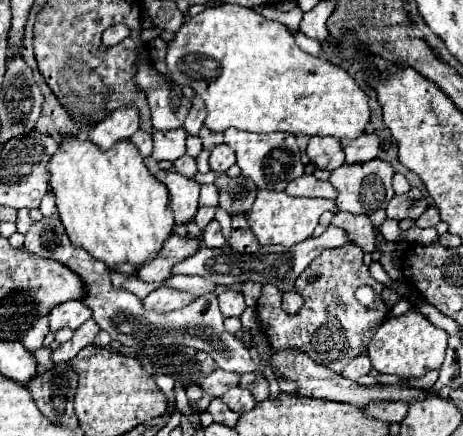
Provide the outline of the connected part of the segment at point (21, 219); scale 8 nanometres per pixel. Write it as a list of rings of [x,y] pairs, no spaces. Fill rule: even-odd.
[[[18,210],[18,220],[16,220],[16,230],[18,230],[20,234],[26,234],[26,232],[30,230],[30,226],[32,226],[32,218],[30,218],[28,210]]]

